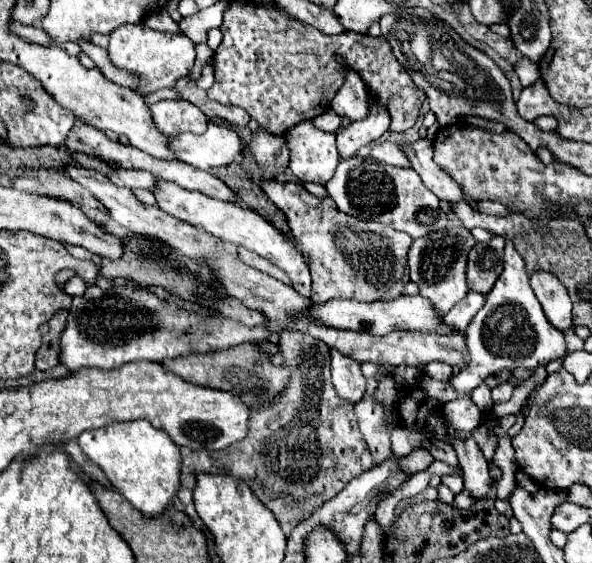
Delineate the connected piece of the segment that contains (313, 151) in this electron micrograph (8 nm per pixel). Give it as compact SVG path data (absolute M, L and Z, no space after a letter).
M303 121L287 131L287 149L289 149L289 169L299 181L313 181L325 185L339 163L337 147L335 147L335 133L323 133L313 125L313 121Z

